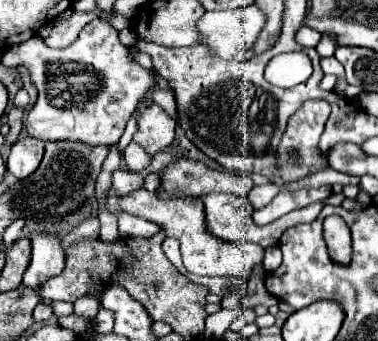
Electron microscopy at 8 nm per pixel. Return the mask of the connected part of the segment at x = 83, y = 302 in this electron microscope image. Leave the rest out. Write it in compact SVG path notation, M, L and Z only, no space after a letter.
M80 297L74 301L74 313L84 317L84 319L94 319L96 313L100 309L100 301L98 299L92 299L92 297Z

